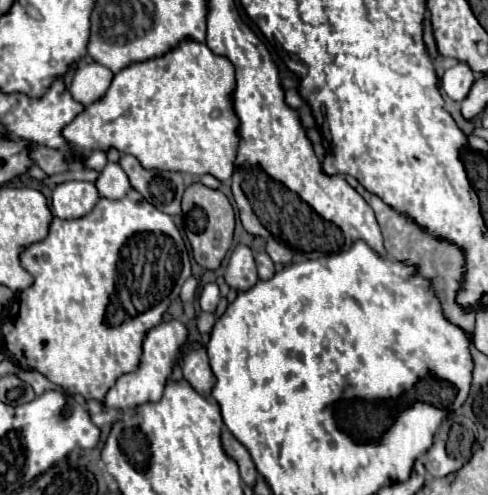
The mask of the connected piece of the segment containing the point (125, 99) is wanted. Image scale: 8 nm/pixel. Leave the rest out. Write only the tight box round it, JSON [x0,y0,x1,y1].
[63,41,241,181]

